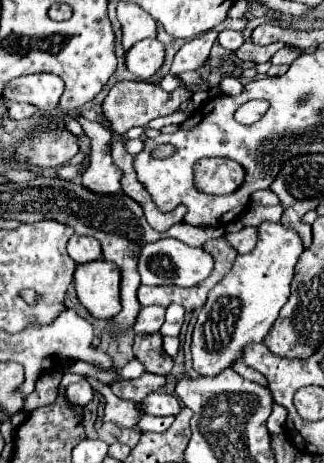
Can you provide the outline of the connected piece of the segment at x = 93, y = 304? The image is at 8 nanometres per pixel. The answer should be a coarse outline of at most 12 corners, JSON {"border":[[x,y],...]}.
{"border":[[93,260],[75,268],[79,302],[109,320],[119,304],[119,268]]}

